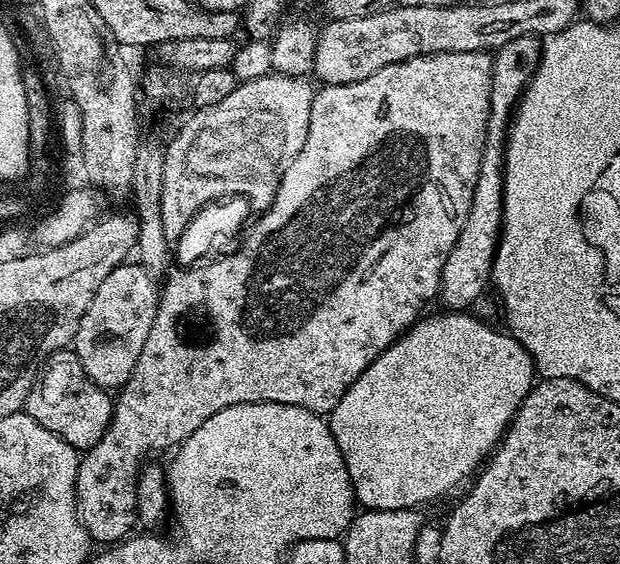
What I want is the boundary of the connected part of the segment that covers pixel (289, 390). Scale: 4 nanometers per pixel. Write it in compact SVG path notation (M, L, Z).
M440 52L383 66L383 70L375 70L371 78L363 78L359 82L327 84L314 91L307 142L303 142L303 150L295 154L295 162L287 166L287 174L283 174L269 209L256 217L257 225L255 220L241 243L226 256L181 270L185 272L170 271L164 277L165 288L163 284L159 292L154 324L143 343L133 373L116 393L113 416L109 419L107 430L103 438L99 438L99 442L95 442L95 446L80 457L77 465L77 516L90 541L97 543L98 540L101 546L112 546L134 531L133 526L138 523L137 482L144 456L161 452L164 448L176 449L185 443L187 437L195 434L195 430L199 430L211 414L219 414L219 410L227 410L227 406L290 404L318 414L332 412L355 378L359 378L359 374L363 374L363 370L367 370L367 366L371 366L383 350L390 348L406 328L417 323L426 311L425 303L438 299L443 262L447 262L447 254L451 254L451 246L455 246L455 238L459 238L459 230L463 230L463 222L467 222L471 196L475 194L475 182L479 179L479 164L487 134L492 69L493 58L489 52Z

